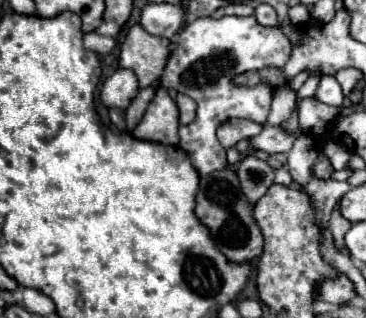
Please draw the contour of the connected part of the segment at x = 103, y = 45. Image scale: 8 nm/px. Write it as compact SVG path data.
M90 32L84 36L84 48L96 54L108 54L114 50L114 46L116 46L116 40L110 36L102 36L98 32Z

